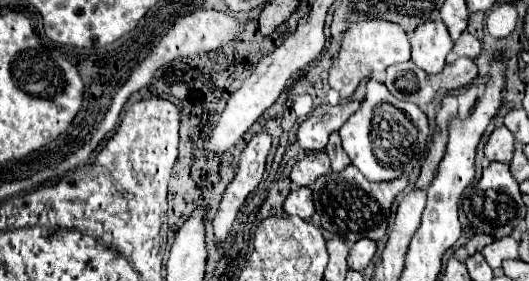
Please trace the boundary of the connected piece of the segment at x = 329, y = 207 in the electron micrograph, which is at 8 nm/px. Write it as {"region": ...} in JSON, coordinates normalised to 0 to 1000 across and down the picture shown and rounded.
{"region":[[[667,584],[648,612],[622,612],[592,655],[592,719],[607,776],[611,819],[633,833],[656,868],[667,868],[682,847],[716,854],[732,826],[735,740],[747,698],[769,662],[769,626],[735,641],[735,648],[698,648]]]}

